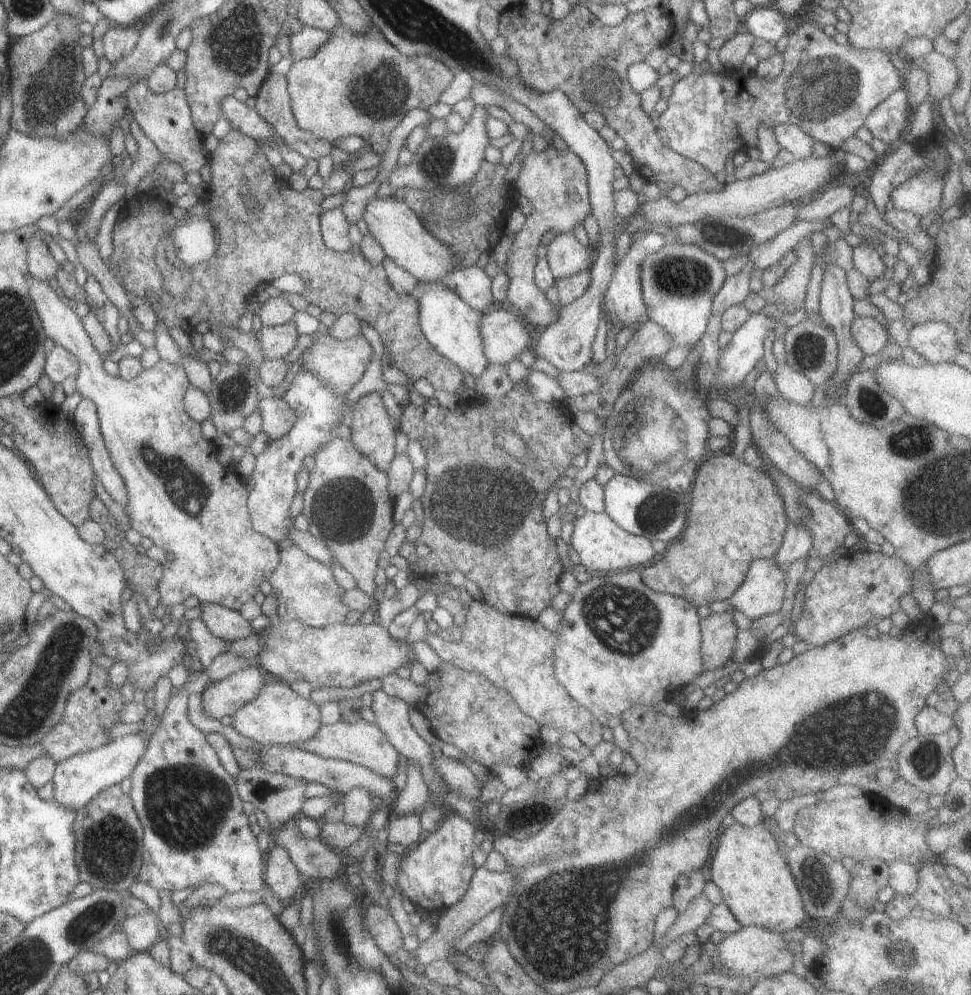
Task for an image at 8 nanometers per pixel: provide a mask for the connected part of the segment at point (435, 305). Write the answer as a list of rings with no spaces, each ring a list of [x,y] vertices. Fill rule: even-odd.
[[[418,281],[415,293],[418,323],[425,340],[435,349],[435,352],[454,364],[462,373],[466,372],[473,378],[477,378],[489,366],[479,336],[482,313],[469,308],[449,288],[441,286],[437,281]]]

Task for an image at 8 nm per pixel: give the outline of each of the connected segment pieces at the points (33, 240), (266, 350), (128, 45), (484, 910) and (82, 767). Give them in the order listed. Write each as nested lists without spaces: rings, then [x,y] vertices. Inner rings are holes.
[[[35,233],[29,238],[25,258],[31,278],[41,282],[49,282],[55,276],[55,272],[59,268],[63,268],[64,265],[57,263],[51,257],[48,245],[42,239],[41,233]]]
[[[289,321],[273,327],[261,327],[257,334],[252,334],[263,359],[282,359],[295,346],[298,334]]]
[[[111,24],[100,36],[103,48],[103,56],[109,62],[115,62],[123,56],[127,56],[138,39],[135,26],[119,26]]]
[[[483,867],[475,868],[465,894],[455,904],[447,907],[447,910],[439,913],[437,926],[435,926],[431,936],[423,942],[418,942],[418,946],[410,952],[399,948],[396,952],[387,955],[387,960],[394,964],[399,964],[399,962],[405,964],[407,958],[413,958],[415,964],[426,965],[432,960],[441,959],[451,962],[458,970],[460,963],[453,956],[459,952],[459,942],[463,932],[469,930],[473,924],[487,916],[491,910],[501,906],[501,903],[505,902],[512,892],[513,882],[515,882],[515,872],[511,872],[509,868],[506,868],[503,872],[489,872]]]
[[[144,729],[137,734],[125,734],[107,741],[100,747],[74,754],[55,765],[51,782],[53,784],[53,800],[71,812],[81,810],[100,790],[121,782],[129,776],[131,769],[137,764],[147,744]]]

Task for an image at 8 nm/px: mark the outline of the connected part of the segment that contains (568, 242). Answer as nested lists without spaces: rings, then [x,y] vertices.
[[[557,232],[555,238],[546,246],[544,259],[552,276],[558,279],[588,270],[593,254],[591,247],[579,243],[573,233]]]

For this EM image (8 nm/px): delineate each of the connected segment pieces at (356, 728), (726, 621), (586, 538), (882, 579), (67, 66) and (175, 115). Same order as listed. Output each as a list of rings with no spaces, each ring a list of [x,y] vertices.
[[[362,718],[351,724],[339,720],[333,724],[320,725],[319,730],[316,730],[311,738],[297,742],[297,744],[289,744],[289,746],[326,759],[347,761],[389,779],[394,776],[397,768],[398,753],[395,748],[387,742],[377,725],[373,722],[364,721]]]
[[[709,613],[699,619],[699,654],[703,671],[723,667],[730,662],[735,635],[738,629],[733,624],[731,613]]]
[[[579,512],[572,520],[573,531],[569,538],[573,559],[580,563],[590,574],[613,573],[618,570],[639,568],[648,565],[658,556],[651,542],[643,536],[625,532],[619,528],[604,512]]]
[[[853,552],[841,555],[835,561],[827,562],[819,571],[814,572],[813,579],[806,585],[802,610],[798,619],[792,623],[792,634],[798,640],[811,646],[823,646],[850,630],[865,628],[871,618],[888,617],[899,610],[899,596],[909,593],[911,589],[911,570],[895,555],[886,556],[880,552]]]
[[[56,13],[43,28],[19,37],[19,40],[15,40],[6,48],[6,64],[10,76],[10,86],[7,90],[12,104],[10,128],[15,132],[39,138],[51,136],[55,140],[65,140],[69,132],[81,125],[86,108],[79,96],[79,88],[84,79],[80,59],[82,48],[77,44],[80,34],[76,25],[79,23],[80,20],[75,20],[67,14]]]
[[[144,79],[133,82],[127,92],[127,107],[129,116],[139,126],[141,134],[153,145],[169,162],[175,162],[184,173],[197,172],[203,165],[208,164],[208,153],[203,144],[204,138],[195,130],[190,117],[183,89],[173,87],[168,92],[153,93],[146,85]]]

